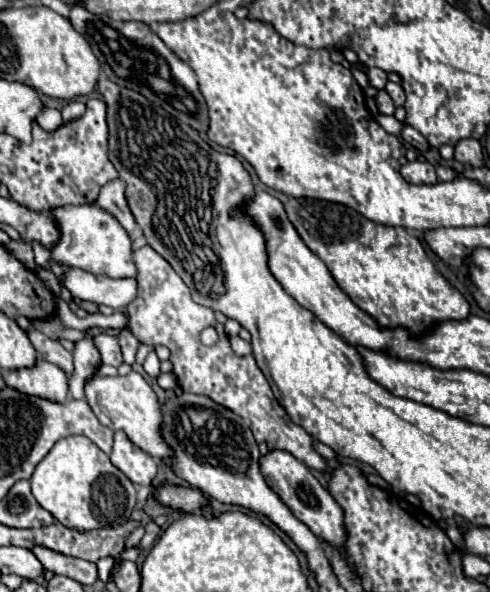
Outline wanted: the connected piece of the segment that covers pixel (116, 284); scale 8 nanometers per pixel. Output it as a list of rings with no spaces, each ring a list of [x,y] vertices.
[[[51,262],[51,270],[57,278],[63,280],[73,298],[89,300],[95,304],[107,304],[115,310],[125,308],[137,298],[137,280],[135,278],[109,278],[95,276],[85,270],[65,268]]]

